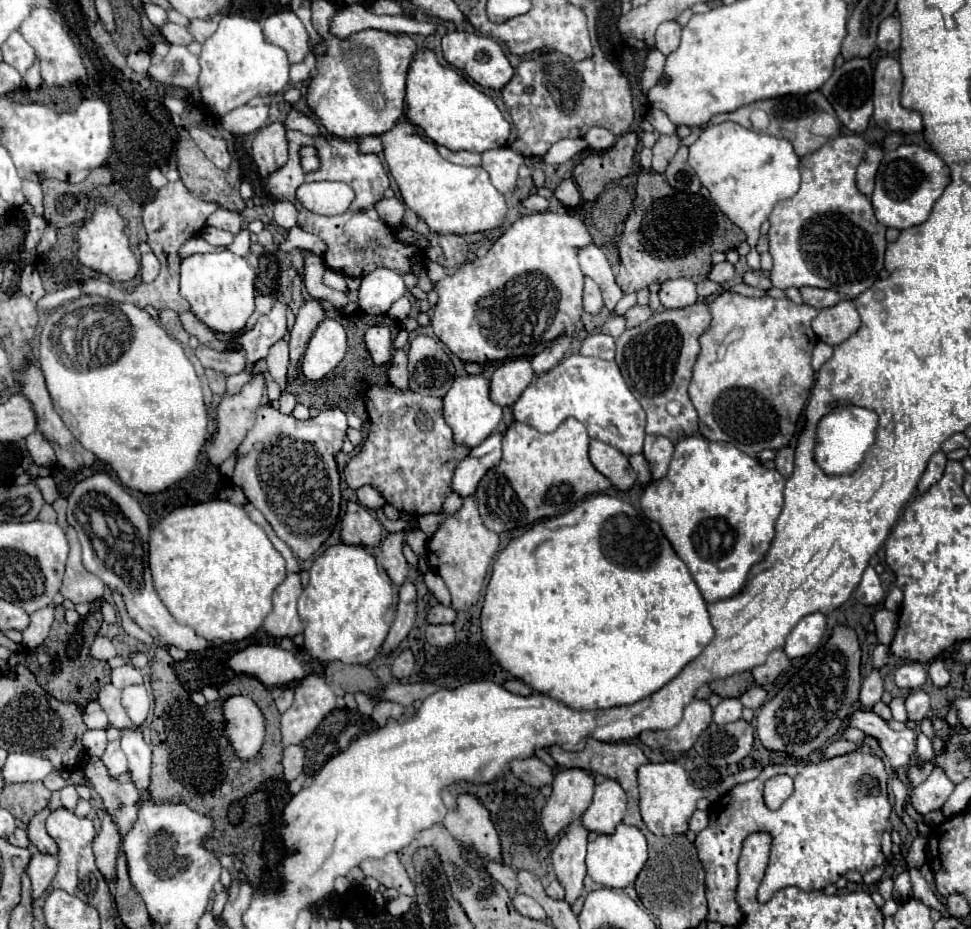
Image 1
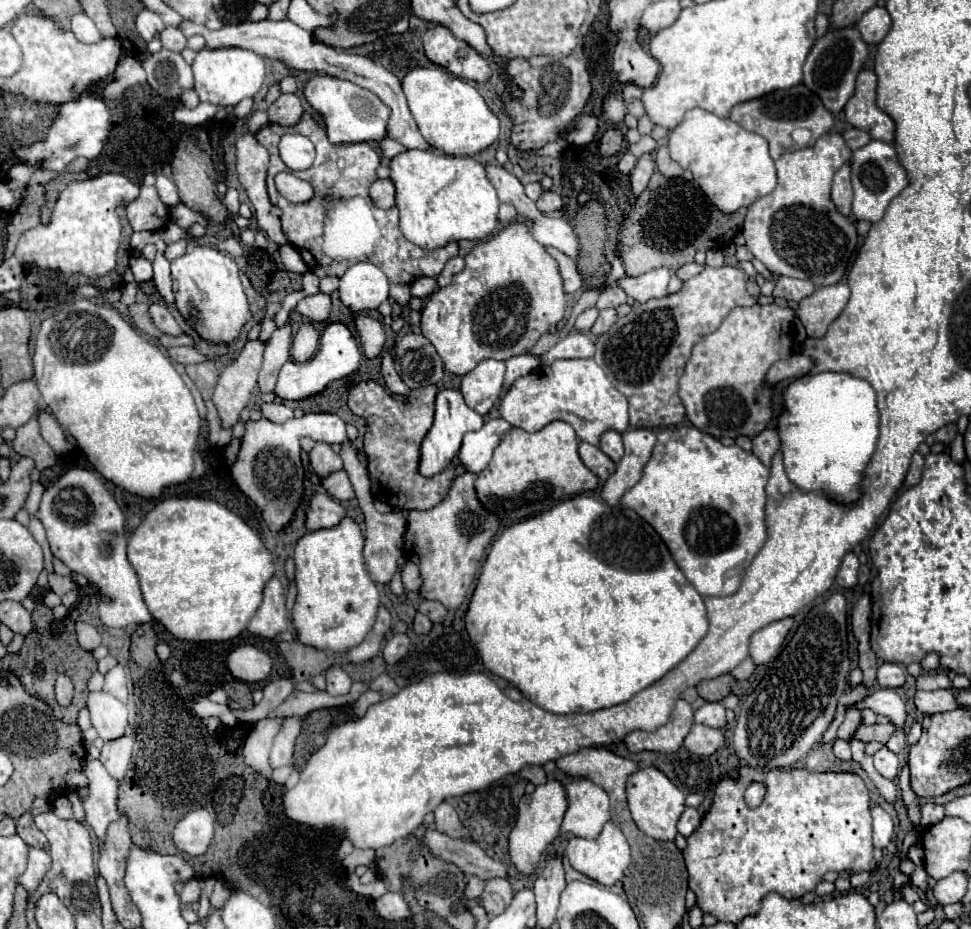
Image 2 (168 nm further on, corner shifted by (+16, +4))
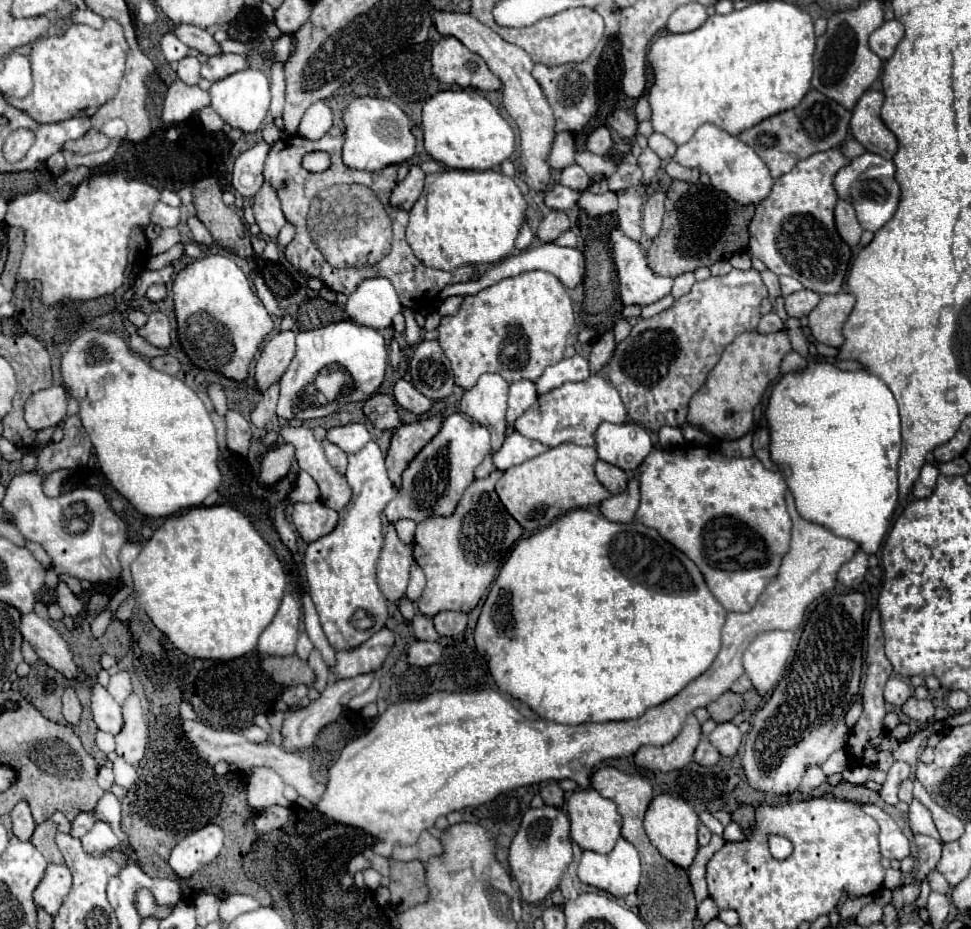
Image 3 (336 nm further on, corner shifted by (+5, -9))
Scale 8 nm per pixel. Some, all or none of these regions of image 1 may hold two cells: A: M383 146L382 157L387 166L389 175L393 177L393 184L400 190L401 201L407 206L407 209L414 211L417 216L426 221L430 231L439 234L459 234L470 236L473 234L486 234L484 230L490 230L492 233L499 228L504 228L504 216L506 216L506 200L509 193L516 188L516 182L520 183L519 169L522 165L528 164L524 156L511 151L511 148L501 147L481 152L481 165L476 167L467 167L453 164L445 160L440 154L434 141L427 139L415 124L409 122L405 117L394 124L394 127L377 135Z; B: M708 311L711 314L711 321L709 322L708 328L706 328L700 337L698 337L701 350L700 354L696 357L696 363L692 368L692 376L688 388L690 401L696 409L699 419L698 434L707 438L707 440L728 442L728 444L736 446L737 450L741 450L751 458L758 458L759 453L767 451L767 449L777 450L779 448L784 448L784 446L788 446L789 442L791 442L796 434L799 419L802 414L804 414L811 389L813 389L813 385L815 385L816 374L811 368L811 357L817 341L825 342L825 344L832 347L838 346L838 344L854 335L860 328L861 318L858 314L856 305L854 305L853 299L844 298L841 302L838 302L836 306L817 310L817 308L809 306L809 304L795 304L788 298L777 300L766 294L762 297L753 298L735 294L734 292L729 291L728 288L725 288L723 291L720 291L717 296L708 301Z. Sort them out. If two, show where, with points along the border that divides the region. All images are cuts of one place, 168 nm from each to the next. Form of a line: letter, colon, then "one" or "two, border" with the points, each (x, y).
A: two, border (481, 164), (491, 183), (506, 197)
B: two, border (819, 310), (810, 322), (811, 329), (818, 339)

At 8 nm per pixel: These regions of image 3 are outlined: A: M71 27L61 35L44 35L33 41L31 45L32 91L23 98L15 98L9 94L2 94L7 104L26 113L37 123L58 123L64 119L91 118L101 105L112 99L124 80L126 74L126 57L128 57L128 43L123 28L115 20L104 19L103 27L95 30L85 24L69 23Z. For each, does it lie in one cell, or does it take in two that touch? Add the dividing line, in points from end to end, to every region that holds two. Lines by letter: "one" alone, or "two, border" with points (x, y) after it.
A: one

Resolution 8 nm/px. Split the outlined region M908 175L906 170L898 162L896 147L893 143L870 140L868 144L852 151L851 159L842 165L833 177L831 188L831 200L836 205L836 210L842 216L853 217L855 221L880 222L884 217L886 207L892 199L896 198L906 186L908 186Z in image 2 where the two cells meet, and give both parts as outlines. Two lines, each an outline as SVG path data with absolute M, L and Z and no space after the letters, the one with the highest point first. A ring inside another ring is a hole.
M870 140L868 144L852 151L850 179L853 187L852 217L855 221L880 222L886 207L906 186L908 175L898 162L893 143Z
M851 162L842 165L833 177L831 200L842 216L851 217L853 207L853 187L850 179Z

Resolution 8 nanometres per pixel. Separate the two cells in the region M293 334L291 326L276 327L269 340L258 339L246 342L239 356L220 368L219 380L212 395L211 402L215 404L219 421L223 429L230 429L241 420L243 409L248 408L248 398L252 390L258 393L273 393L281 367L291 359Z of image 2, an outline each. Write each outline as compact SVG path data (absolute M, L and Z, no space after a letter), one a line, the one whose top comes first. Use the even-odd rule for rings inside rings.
M291 326L276 327L267 340L263 363L257 378L258 393L273 393L281 367L291 359L293 334Z
M258 339L249 340L246 342L239 356L231 362L224 364L226 368L220 368L219 380L212 395L211 402L215 404L219 421L223 429L230 429L241 420L243 409L248 408L248 398L252 394L252 390L257 390L257 378L260 372L260 367L263 363L264 350L266 349L267 341Z

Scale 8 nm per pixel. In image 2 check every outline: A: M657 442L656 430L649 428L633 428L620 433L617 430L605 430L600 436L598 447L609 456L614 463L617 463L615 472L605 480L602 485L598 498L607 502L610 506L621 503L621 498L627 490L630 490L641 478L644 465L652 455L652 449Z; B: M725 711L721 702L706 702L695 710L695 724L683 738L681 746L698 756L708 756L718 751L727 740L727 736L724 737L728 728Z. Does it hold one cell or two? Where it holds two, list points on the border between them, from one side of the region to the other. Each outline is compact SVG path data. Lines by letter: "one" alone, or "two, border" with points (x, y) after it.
A: two, border (623, 433), (622, 445), (624, 452), (616, 462)
B: two, border (695, 723), (710, 726), (725, 730)

